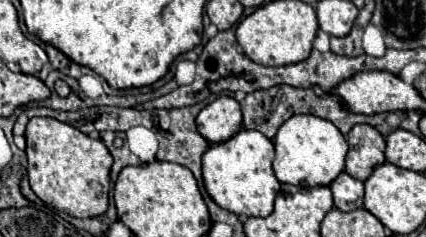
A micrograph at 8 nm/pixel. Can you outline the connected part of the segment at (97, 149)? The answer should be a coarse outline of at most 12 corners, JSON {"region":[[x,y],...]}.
{"region":[[31,118],[29,184],[75,218],[107,210],[113,158],[55,118]]}

